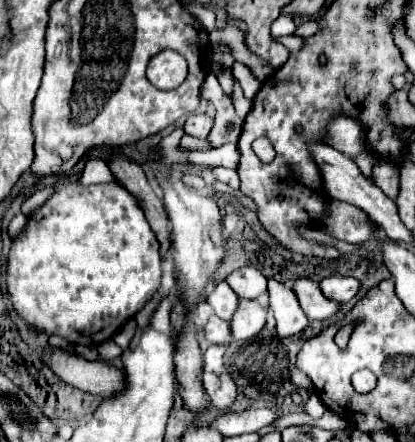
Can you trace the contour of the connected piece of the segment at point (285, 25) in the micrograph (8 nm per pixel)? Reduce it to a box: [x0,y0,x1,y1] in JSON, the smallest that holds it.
[271,15,295,37]

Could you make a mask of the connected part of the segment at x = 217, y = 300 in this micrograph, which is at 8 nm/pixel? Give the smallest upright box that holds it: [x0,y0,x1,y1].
[207,283,239,321]

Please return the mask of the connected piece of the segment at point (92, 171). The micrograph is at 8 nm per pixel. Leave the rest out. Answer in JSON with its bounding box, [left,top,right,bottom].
[81,157,113,185]

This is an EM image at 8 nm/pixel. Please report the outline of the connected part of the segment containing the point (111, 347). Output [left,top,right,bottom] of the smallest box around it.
[97,341,121,361]

